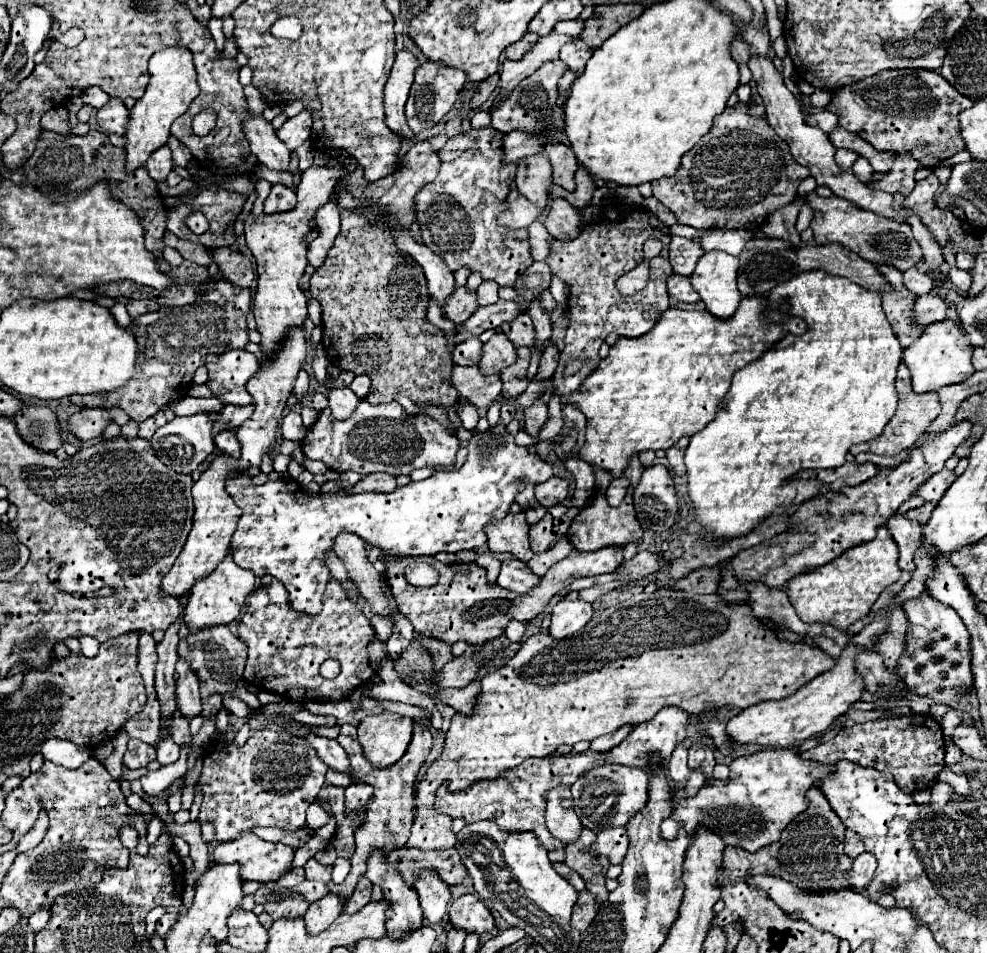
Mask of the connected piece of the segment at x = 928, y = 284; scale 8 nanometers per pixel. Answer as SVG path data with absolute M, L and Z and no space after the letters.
M909 268L905 274L903 274L903 282L905 286L915 292L917 296L923 296L923 294L929 294L933 290L933 280L927 272L921 272L919 268Z

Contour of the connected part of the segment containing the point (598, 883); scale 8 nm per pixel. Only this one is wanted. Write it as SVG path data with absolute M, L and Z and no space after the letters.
M583 828L579 840L565 846L565 852L567 852L565 864L585 880L589 892L597 894L597 898L601 902L605 902L609 896L609 892L605 888L609 860L603 856L593 856L593 854L585 852L595 842L595 838L597 838L595 832L591 832L589 828Z

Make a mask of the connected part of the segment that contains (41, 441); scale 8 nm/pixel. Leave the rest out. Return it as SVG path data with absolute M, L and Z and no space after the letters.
M23 404L23 412L15 414L15 426L19 436L33 448L41 448L41 452L55 454L63 446L59 420L47 406Z

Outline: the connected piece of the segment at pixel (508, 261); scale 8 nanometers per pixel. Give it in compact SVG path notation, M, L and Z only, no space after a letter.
M473 128L467 134L453 136L437 152L441 160L441 170L437 178L425 184L423 190L415 194L413 206L415 206L415 216L421 228L423 242L447 262L451 272L457 272L459 268L467 266L471 272L481 274L483 280L495 280L499 286L515 286L517 278L533 264L533 258L531 258L527 229L514 230L497 224L497 216L505 208L505 200L511 192L509 186L515 180L515 168L517 168L515 164L503 164L501 140L503 140L503 134L489 128L481 128L481 130Z

